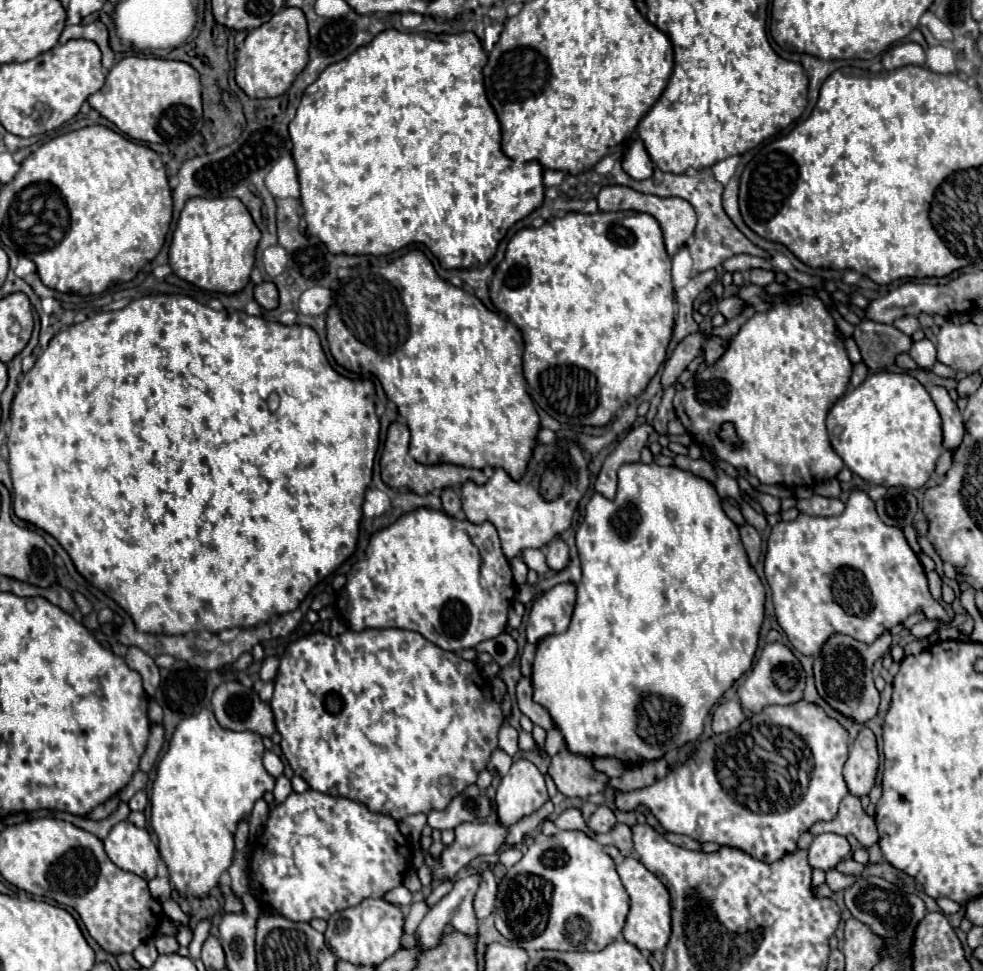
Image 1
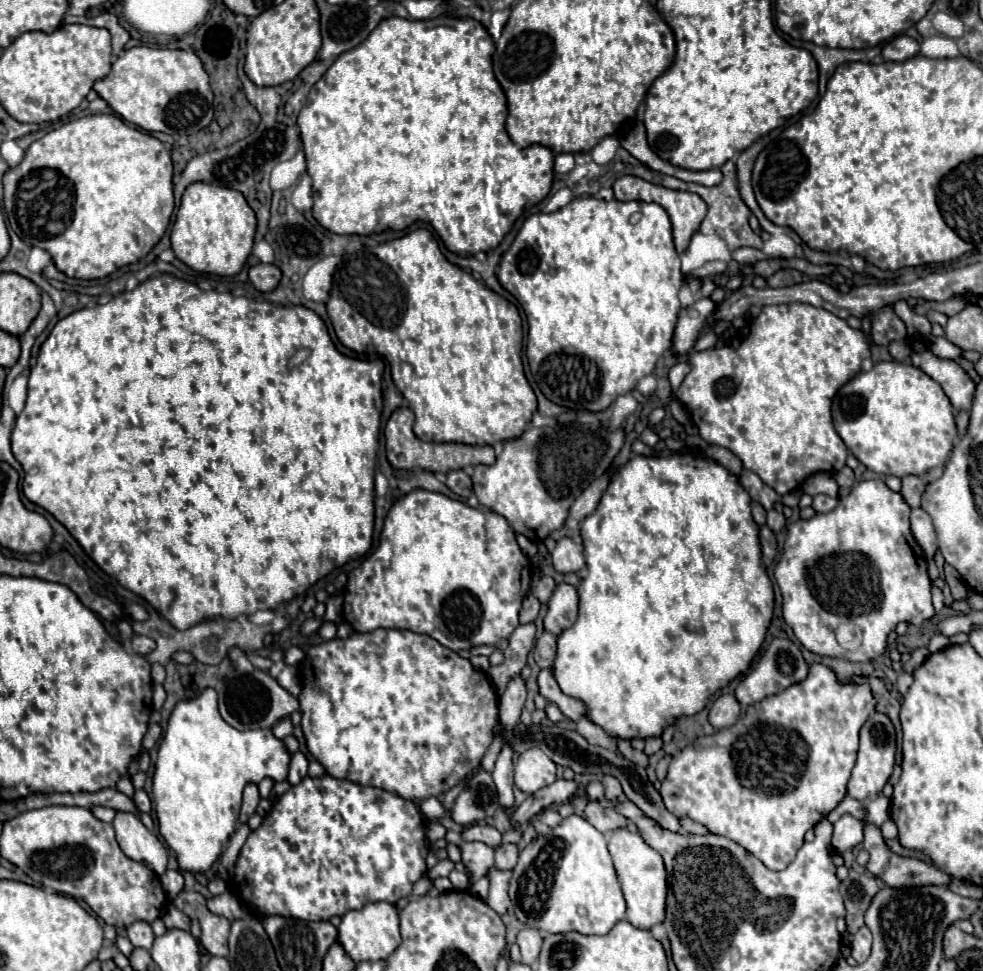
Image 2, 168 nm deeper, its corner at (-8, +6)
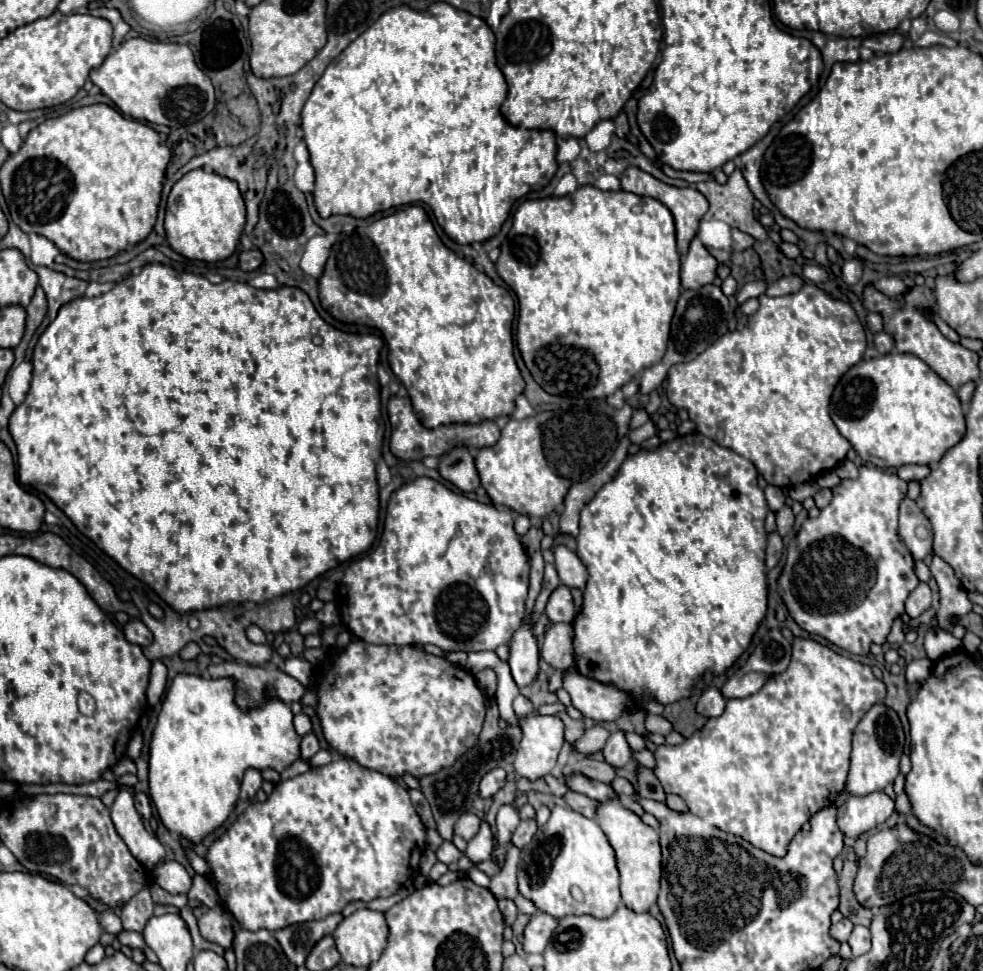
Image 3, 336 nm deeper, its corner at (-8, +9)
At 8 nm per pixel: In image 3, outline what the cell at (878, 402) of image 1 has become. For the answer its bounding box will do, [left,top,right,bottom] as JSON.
[830,354,964,468]

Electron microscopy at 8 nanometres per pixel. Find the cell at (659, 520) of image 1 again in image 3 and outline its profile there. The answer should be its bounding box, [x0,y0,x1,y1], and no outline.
[574,432,768,714]

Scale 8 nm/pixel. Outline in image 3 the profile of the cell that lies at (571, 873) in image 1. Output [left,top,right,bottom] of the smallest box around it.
[518,806,622,918]

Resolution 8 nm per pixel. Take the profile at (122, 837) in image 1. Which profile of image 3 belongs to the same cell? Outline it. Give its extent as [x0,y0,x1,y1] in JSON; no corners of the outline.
[112,788,164,870]

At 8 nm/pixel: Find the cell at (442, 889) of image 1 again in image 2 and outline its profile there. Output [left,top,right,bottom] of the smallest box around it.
[462,843,494,879]

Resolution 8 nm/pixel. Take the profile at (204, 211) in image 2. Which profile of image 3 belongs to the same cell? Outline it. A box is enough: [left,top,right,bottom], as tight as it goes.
[166,170,246,262]

